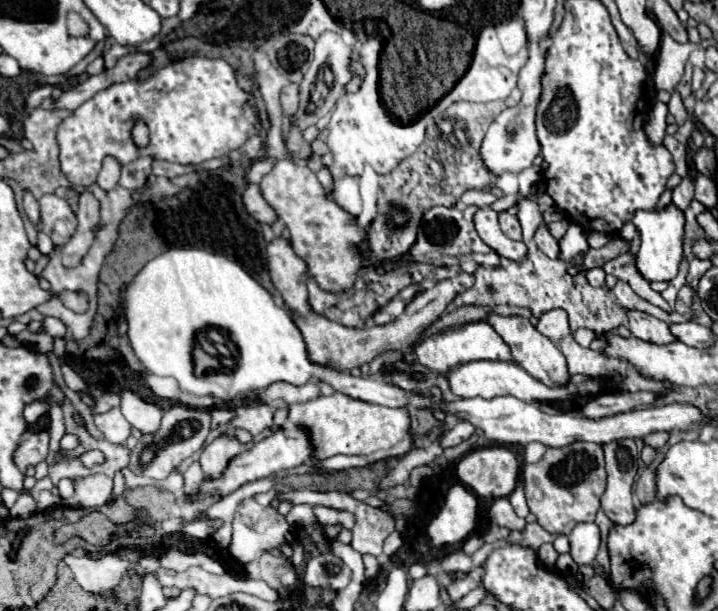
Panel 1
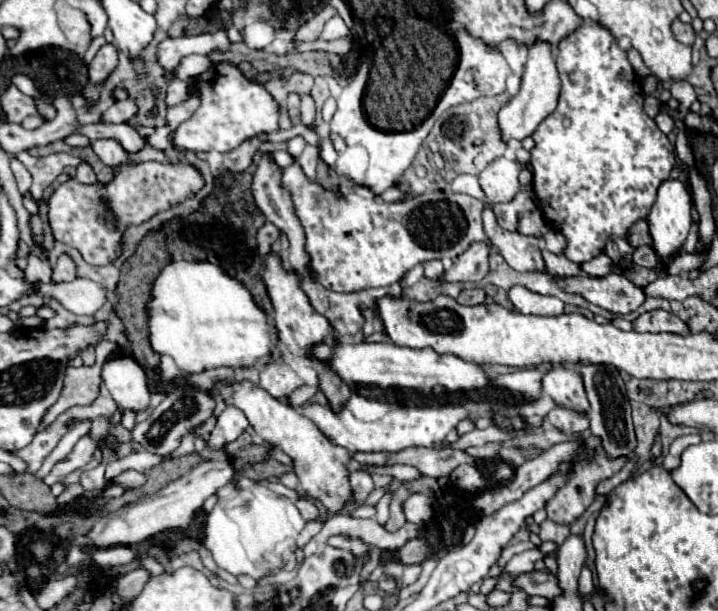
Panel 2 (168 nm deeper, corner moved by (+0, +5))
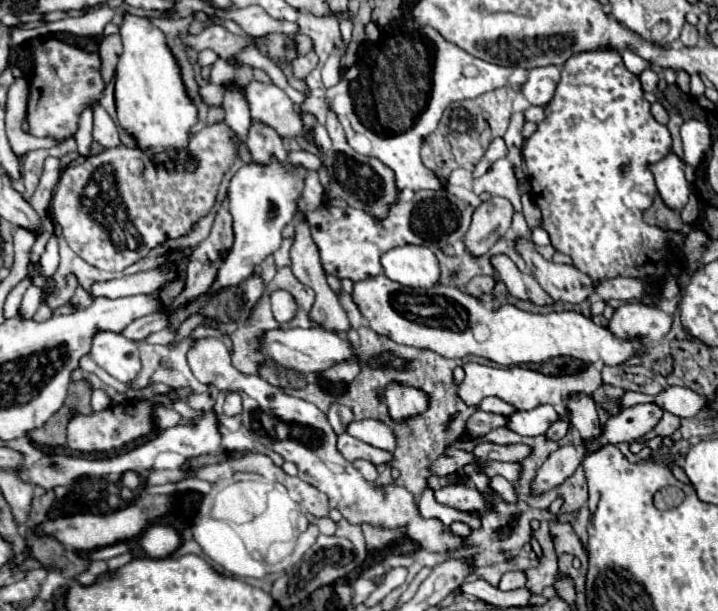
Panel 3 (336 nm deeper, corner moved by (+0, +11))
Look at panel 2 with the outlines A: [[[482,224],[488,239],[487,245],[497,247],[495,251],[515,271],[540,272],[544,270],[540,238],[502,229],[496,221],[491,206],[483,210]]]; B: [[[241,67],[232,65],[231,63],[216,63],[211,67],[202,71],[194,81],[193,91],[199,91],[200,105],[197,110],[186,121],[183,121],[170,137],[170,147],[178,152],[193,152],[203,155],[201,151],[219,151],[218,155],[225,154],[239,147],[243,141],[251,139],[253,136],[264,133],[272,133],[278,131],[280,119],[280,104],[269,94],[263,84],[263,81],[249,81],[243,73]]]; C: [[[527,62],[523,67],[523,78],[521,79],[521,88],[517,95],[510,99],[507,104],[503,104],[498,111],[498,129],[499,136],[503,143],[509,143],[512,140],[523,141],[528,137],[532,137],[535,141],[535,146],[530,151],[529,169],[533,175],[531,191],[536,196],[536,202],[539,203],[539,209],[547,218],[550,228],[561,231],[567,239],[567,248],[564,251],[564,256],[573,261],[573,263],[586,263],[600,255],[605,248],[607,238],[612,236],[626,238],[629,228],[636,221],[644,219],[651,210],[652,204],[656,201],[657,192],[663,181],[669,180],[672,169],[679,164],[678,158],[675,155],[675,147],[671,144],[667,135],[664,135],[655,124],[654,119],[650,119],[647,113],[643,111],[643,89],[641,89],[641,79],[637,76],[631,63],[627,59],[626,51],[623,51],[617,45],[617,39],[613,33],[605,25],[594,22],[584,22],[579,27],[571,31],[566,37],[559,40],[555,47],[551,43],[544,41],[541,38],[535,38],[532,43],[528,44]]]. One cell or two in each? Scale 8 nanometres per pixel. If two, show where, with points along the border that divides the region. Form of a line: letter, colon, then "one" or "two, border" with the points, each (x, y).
A: one
B: one
C: two, border (555, 47), (555, 65), (560, 80), (557, 102), (554, 109), (536, 127), (532, 136)

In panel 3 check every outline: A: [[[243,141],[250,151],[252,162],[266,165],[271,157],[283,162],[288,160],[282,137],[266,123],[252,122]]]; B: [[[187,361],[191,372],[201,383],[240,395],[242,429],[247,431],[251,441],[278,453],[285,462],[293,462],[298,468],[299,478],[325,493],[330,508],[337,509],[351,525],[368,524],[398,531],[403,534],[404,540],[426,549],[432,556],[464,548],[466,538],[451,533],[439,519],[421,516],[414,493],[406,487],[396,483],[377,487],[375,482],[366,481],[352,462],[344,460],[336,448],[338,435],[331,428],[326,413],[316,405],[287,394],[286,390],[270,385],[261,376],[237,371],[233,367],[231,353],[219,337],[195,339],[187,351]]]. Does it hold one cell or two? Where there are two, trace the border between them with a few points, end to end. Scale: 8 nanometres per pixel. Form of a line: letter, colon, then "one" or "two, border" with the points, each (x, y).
A: one
B: one

